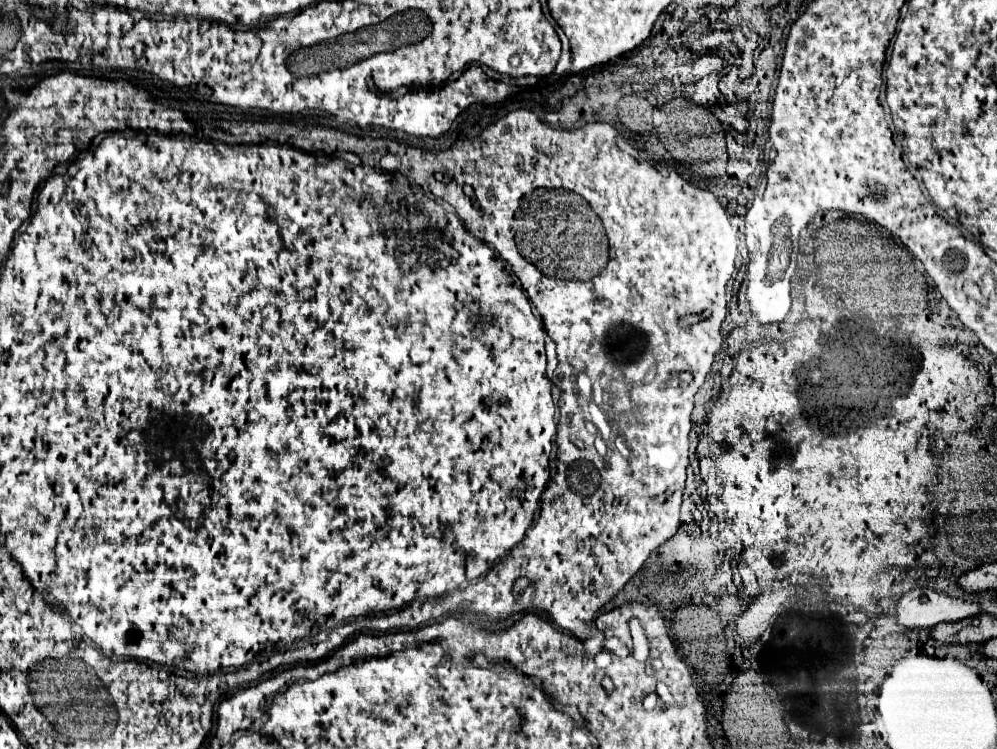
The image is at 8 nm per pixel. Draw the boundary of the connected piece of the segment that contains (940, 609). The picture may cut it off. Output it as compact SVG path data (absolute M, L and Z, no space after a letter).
M927 587L907 591L897 603L897 621L907 629L933 627L941 621L961 621L975 613L981 613L979 603Z

